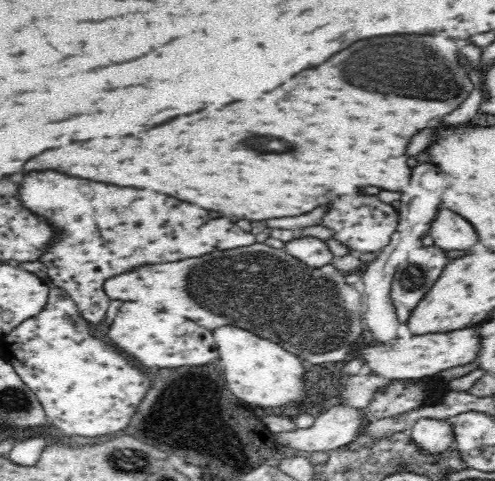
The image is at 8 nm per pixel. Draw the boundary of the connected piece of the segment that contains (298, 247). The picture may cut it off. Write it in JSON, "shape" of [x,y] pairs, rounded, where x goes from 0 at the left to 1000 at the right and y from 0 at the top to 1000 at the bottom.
{"shape":[[[596,491],[594,499],[576,505],[578,528],[592,532],[602,545],[608,545],[622,557],[651,557],[665,549],[675,536],[663,520],[655,499],[634,491]]]}

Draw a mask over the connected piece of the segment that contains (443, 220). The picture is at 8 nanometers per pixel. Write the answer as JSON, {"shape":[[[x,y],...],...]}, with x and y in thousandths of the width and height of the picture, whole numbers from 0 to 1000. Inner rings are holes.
{"shape":[[[905,432],[885,437],[877,462],[869,466],[869,491],[877,495],[881,514],[889,511],[897,524],[949,520],[966,503],[966,491],[958,486],[949,462],[941,462],[933,449]]]}

